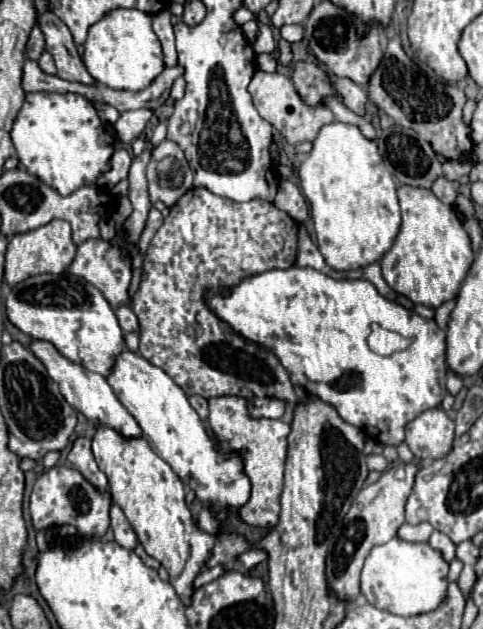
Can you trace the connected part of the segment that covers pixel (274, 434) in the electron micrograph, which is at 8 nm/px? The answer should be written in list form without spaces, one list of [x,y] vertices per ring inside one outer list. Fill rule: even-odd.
[[[212,397],[208,399],[210,415],[208,423],[212,431],[222,441],[222,449],[238,449],[242,451],[244,473],[252,481],[252,497],[250,501],[238,511],[240,519],[248,525],[258,525],[272,529],[280,519],[280,493],[282,493],[282,475],[286,463],[286,449],[288,449],[288,433],[290,425],[280,419],[256,419],[248,413],[248,401],[244,397]]]

